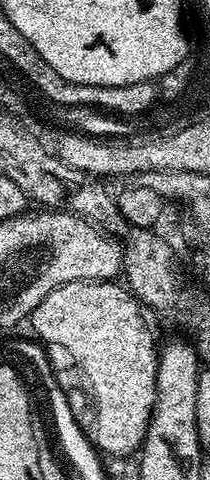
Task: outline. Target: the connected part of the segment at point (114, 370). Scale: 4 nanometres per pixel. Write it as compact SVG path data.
M83 280L63 284L58 286L58 290L46 294L30 317L30 325L41 336L39 339L65 348L72 355L73 362L84 371L92 387L92 400L96 403L94 444L105 457L112 456L108 458L128 458L139 453L156 405L156 371L160 365L158 344L152 341L140 317L140 306L142 310L141 301L123 283Z

